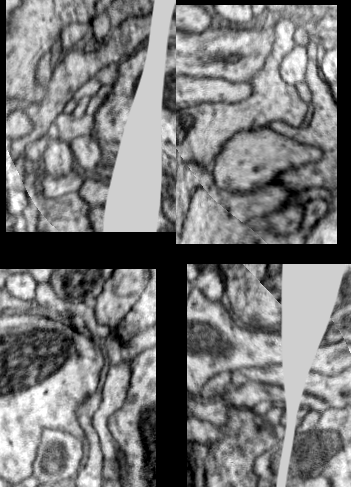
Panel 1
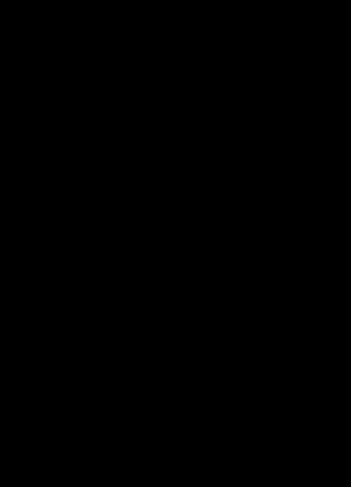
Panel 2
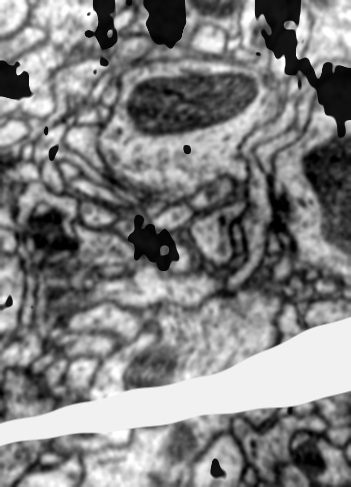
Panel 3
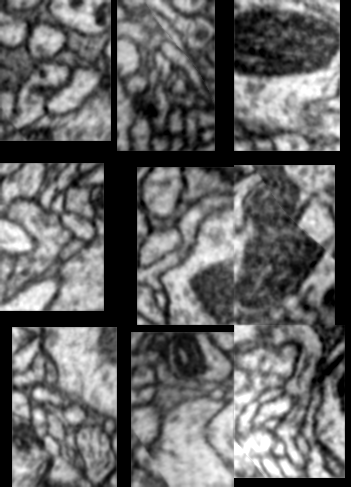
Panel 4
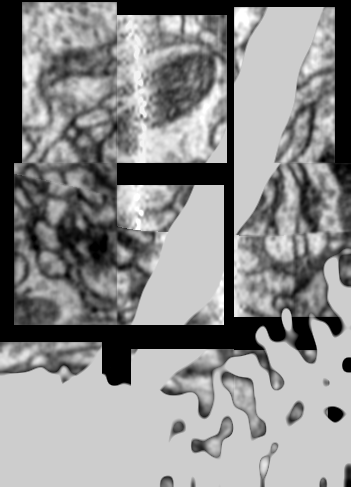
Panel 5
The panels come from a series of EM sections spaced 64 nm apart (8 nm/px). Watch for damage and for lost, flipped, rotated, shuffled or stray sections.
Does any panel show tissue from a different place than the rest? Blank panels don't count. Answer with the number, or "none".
none

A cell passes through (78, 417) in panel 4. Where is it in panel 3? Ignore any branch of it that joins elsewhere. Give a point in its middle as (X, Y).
(325, 287)

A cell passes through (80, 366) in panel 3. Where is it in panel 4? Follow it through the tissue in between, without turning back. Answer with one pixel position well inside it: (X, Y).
(99, 176)

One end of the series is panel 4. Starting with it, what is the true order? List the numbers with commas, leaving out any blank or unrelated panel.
4, 3, 5, 1

